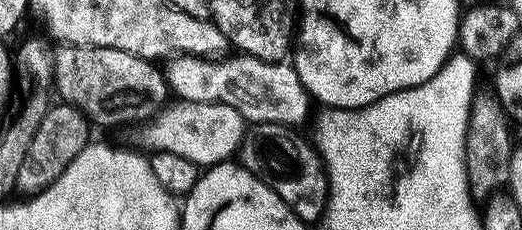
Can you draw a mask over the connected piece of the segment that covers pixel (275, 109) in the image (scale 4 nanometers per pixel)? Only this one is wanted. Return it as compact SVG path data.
M177 57L168 62L165 67L167 77L167 86L172 92L175 91L180 100L188 103L224 103L237 113L243 115L248 124L257 123L279 123L283 127L292 129L298 128L298 123L303 123L307 119L307 114L311 111L313 100L303 88L303 82L298 73L295 72L294 66L290 62L280 61L278 63L264 63L261 59L250 57L239 57L236 63L223 63L220 67L214 67L214 62L200 61L195 57Z

